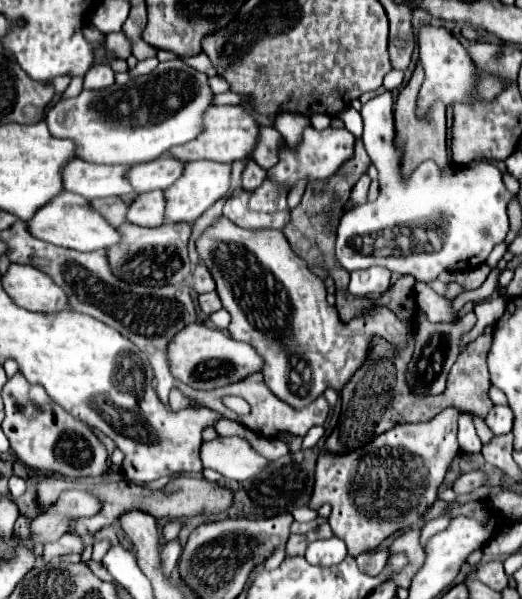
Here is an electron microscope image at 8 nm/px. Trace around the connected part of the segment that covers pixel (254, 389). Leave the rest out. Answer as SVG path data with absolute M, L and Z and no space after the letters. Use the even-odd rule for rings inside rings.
M254 373L254 377L246 377L246 381L238 381L238 385L226 385L226 387L218 387L218 389L212 389L212 391L196 391L196 389L190 389L188 385L182 385L182 383L178 383L178 389L180 389L184 395L196 399L200 405L204 405L204 407L208 407L208 409L214 409L214 411L218 411L220 415L242 423L244 427L248 427L250 431L254 431L256 435L266 437L266 439L272 439L272 437L276 437L276 435L280 435L280 433L290 433L290 435L304 437L312 425L324 425L326 415L328 415L328 409L330 409L328 403L326 403L326 399L324 399L322 395L320 395L314 403L306 405L304 409L294 409L294 407L286 405L286 403L280 401L274 393L270 393L270 389L264 385L262 373ZM224 395L240 395L240 397L244 397L244 399L250 403L250 407L252 407L250 415L236 415L234 411L226 409L226 407L222 405L222 401L220 401Z

